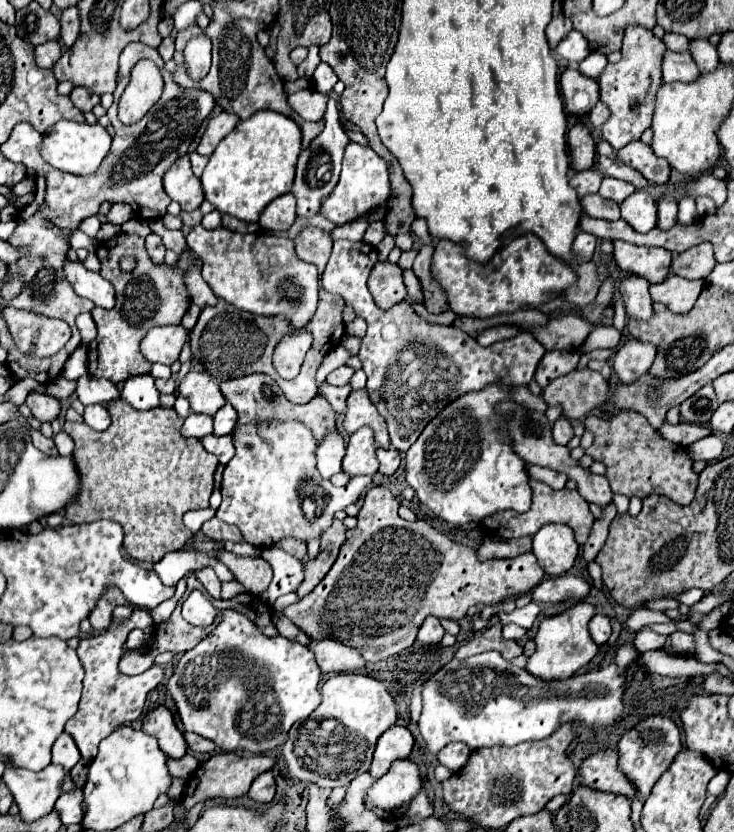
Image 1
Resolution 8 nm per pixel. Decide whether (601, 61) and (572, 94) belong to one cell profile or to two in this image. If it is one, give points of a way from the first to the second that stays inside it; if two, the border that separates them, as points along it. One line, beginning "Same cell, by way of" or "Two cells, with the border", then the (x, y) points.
Two cells, with the border (576, 66), (585, 76), (597, 79)

